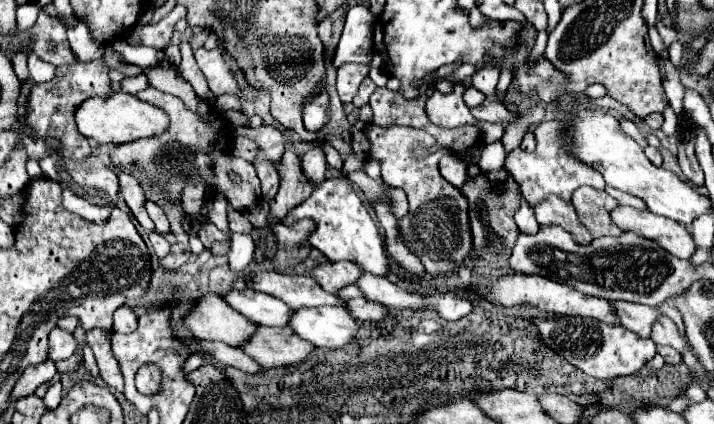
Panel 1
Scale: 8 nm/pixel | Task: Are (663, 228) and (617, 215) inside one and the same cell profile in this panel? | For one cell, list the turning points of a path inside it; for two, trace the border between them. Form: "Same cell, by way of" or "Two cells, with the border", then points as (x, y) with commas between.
Same cell, by way of (640, 222)

